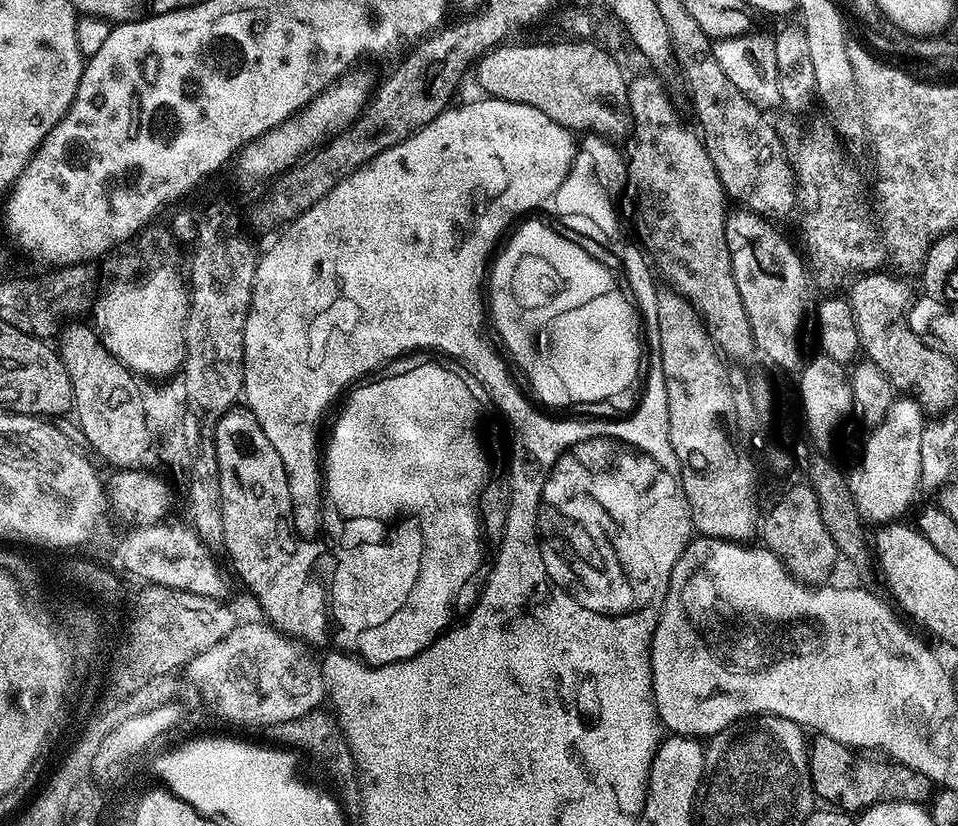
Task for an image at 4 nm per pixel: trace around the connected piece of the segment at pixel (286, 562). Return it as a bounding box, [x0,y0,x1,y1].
[216,406,325,628]

